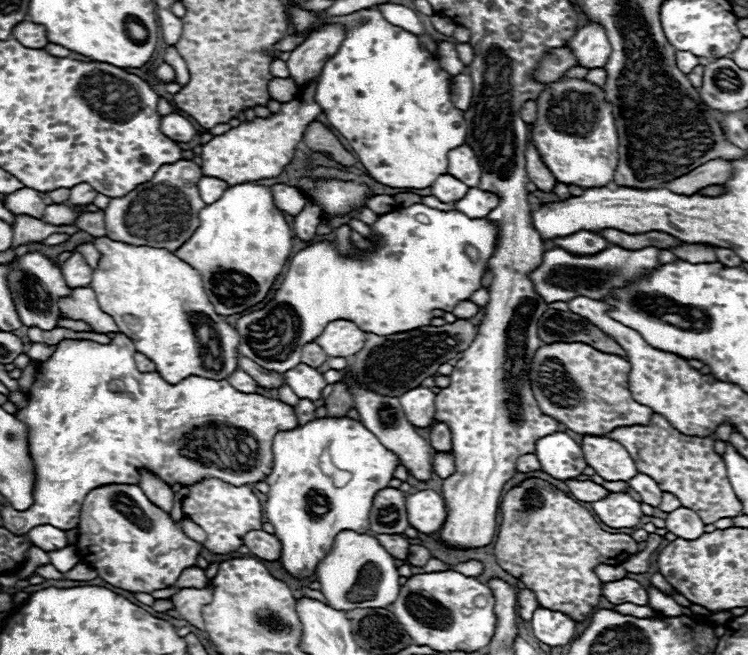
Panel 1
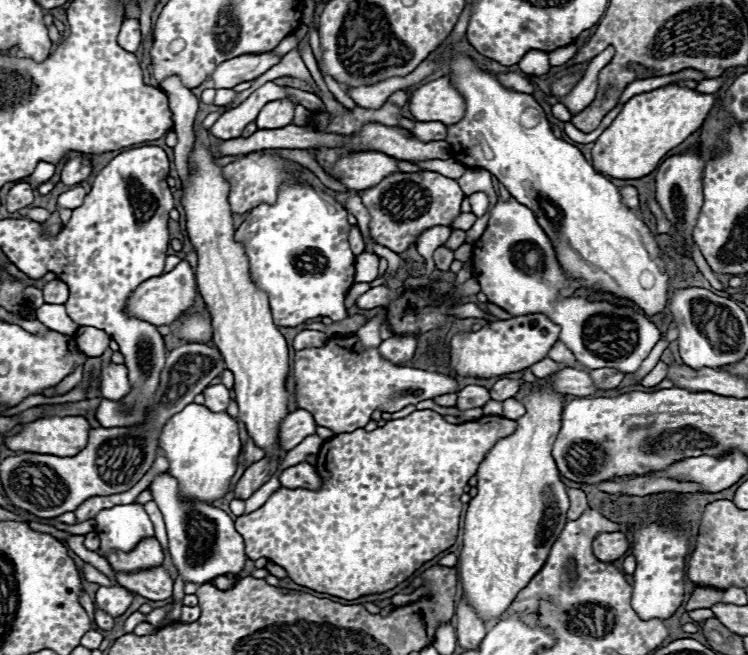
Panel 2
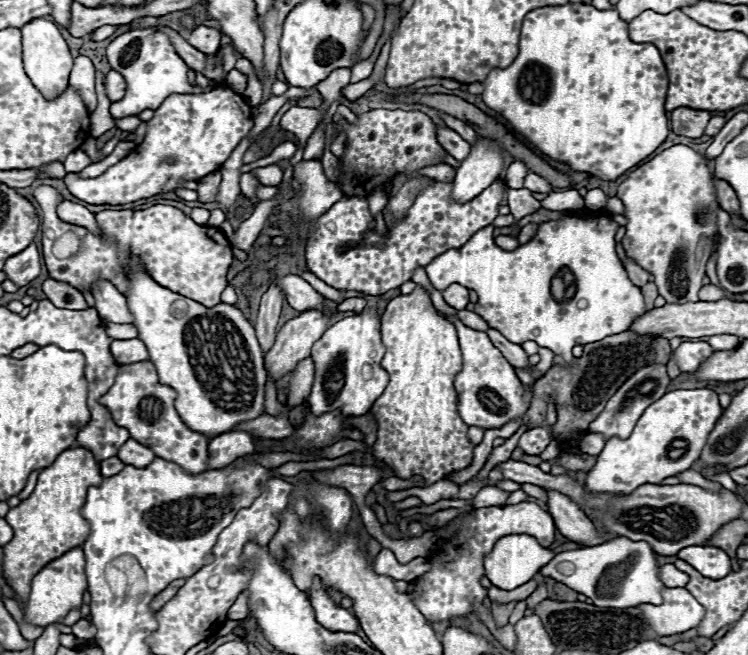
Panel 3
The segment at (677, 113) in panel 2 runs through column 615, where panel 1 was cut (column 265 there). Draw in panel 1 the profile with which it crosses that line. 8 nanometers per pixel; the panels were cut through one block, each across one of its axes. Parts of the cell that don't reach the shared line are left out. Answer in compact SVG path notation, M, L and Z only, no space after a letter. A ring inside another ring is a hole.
M316 82L308 88L302 88L294 96L294 100L284 102L278 114L272 114L270 118L242 122L238 128L232 128L222 136L214 136L210 142L202 146L202 174L218 178L228 186L278 176L284 170L284 166L294 158L294 150L302 142L306 126L322 112L322 108L314 102L314 90Z

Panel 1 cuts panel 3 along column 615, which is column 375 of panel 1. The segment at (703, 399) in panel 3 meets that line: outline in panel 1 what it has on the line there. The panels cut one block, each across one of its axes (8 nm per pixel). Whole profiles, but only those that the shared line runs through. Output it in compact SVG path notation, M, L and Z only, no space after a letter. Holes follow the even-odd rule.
M322 418L322 420L312 420L304 426L298 426L296 430L276 434L274 438L274 468L272 474L266 478L270 492L266 494L268 500L264 504L264 512L268 522L274 526L274 536L282 544L282 554L280 554L280 564L282 568L298 578L298 580L308 580L316 574L318 564L328 556L328 552L334 546L334 538L342 530L354 530L358 534L370 534L370 510L374 502L374 494L382 490L382 486L388 486L388 482L394 478L394 470L400 464L398 456L390 450L386 450L374 434L370 434L362 422L356 422L352 418ZM330 454L332 462L340 468L350 472L350 480L344 486L334 486L330 476L326 476L320 470L320 456Z

